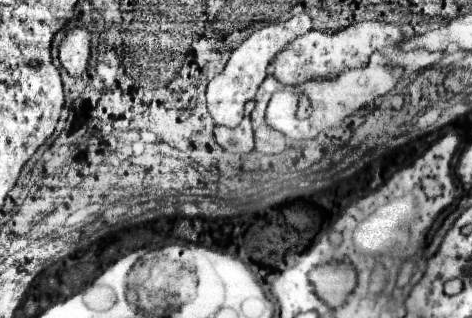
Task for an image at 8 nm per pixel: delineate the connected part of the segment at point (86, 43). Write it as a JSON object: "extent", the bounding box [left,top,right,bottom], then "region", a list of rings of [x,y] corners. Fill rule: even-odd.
{"extent":[60,28,90,76],"region":[[[76,28],[72,30],[60,46],[60,62],[72,76],[80,76],[90,58],[90,32]]]}

